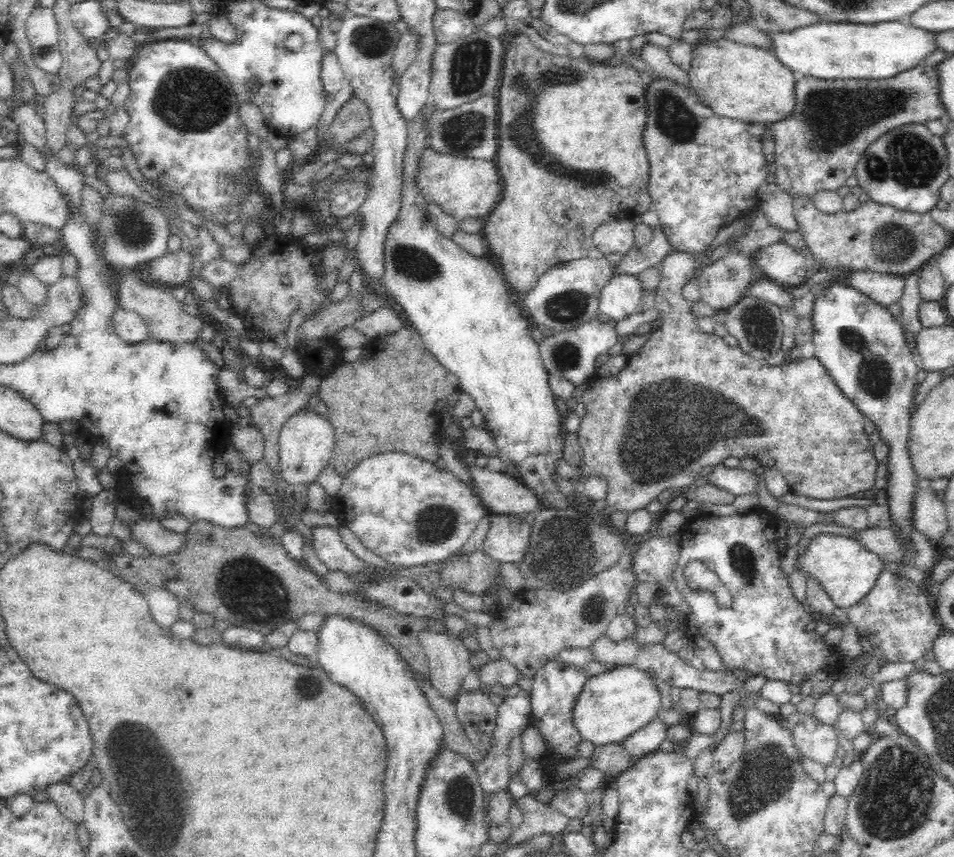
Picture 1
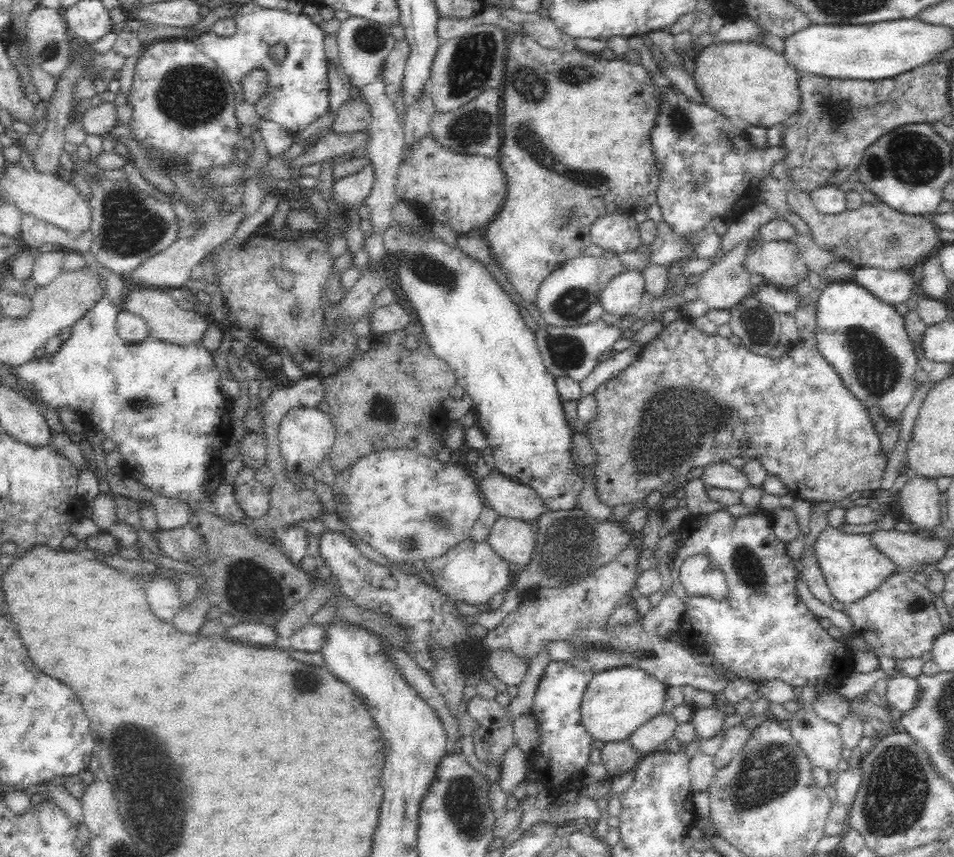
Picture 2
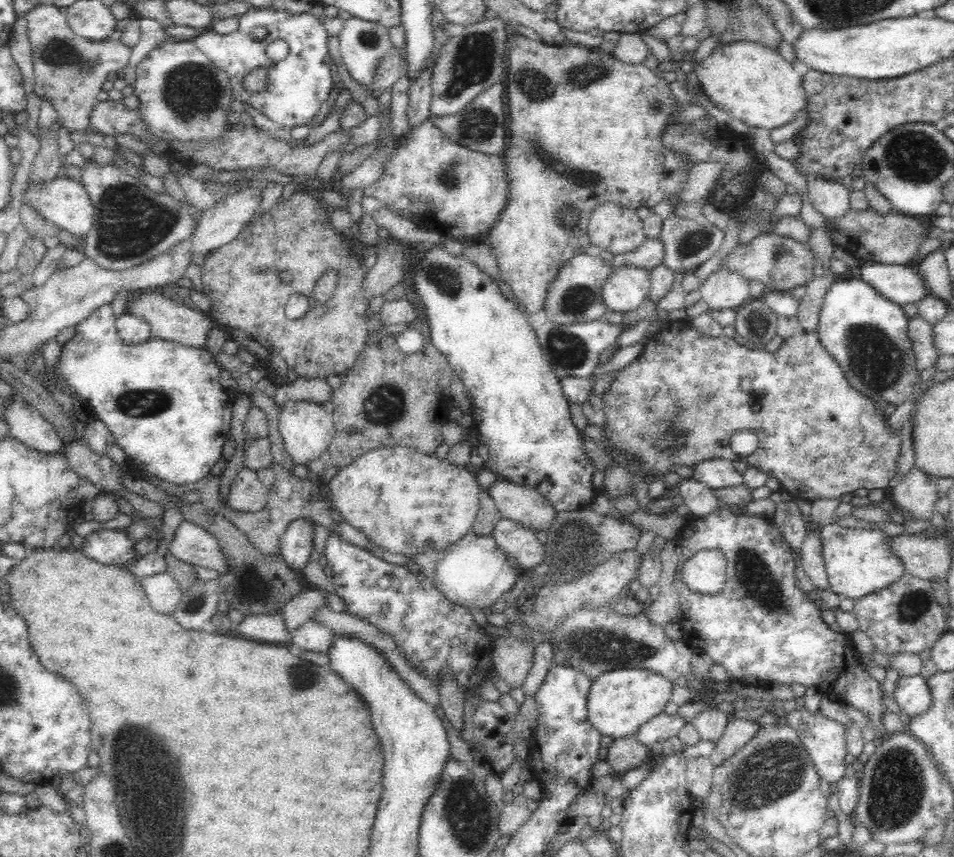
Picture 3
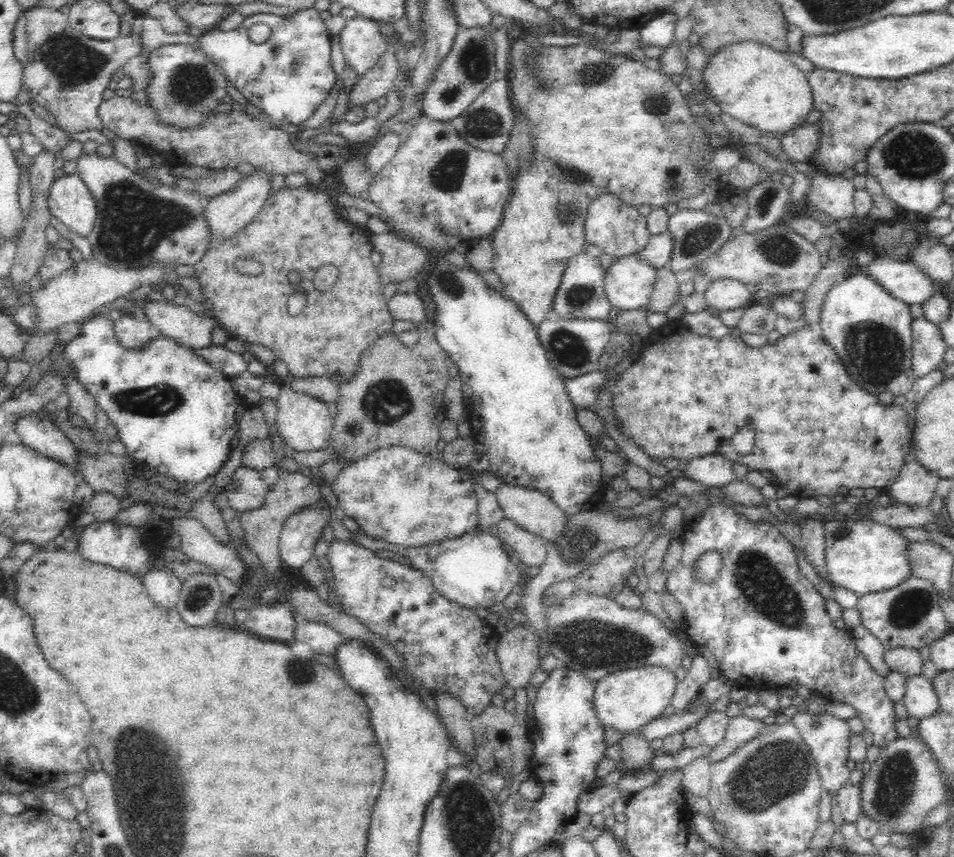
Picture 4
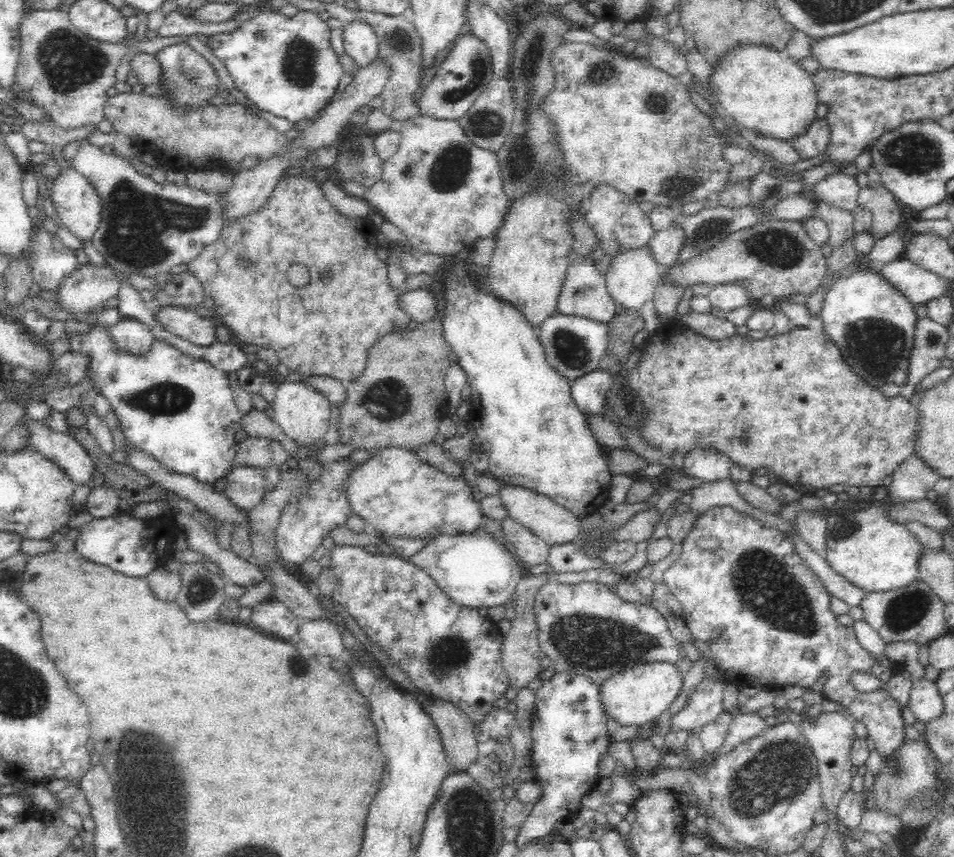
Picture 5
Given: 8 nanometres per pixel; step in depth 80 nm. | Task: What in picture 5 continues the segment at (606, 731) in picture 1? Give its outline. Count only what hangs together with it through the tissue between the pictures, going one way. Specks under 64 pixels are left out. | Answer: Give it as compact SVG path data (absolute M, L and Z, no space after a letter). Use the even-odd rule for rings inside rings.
M656 661L634 665L632 668L624 668L617 674L610 676L602 682L600 694L602 703L610 718L622 726L640 726L647 722L656 722L662 712L666 712L669 706L680 696L682 690L682 673L672 661Z

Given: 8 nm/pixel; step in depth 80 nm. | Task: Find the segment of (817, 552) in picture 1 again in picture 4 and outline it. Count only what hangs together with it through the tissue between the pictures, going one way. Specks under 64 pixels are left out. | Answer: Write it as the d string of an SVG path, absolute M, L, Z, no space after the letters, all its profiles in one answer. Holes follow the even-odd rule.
M827 515L824 522L824 566L836 585L844 585L861 597L869 592L890 590L913 577L909 555L913 542L906 540L898 527L877 522L866 515L854 520L834 520Z

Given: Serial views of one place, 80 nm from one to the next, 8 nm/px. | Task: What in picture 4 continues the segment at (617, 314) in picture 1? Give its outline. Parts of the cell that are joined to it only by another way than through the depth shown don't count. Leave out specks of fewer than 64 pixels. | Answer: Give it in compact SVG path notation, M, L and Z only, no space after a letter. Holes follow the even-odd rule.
M638 252L614 258L605 270L604 290L610 304L621 310L648 311L658 269Z

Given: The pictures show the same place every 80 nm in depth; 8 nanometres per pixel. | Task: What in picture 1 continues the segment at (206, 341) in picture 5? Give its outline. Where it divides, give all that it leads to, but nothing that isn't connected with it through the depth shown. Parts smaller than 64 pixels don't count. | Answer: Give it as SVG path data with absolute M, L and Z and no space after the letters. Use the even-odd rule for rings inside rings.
M120 272L118 278L115 291L118 306L140 315L146 321L151 337L162 342L180 345L198 340L200 330L204 328L204 320L201 316L186 313L183 309L184 303L179 302L172 295L171 288L148 284L136 272Z

